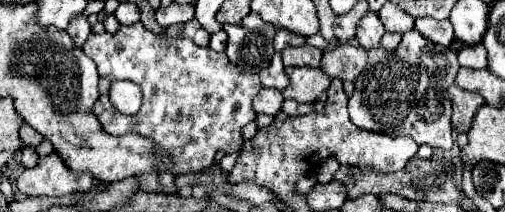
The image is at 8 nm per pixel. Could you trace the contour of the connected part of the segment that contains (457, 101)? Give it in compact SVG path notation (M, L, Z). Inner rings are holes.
M451 85L447 89L447 93L449 93L449 99L453 103L451 123L459 133L467 133L471 129L471 123L473 123L473 117L477 113L477 109L485 103L485 99L481 99L481 95L465 91L457 85Z

